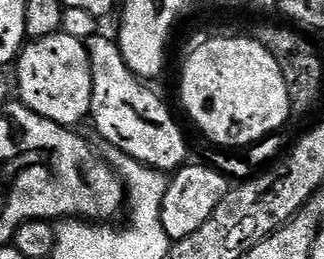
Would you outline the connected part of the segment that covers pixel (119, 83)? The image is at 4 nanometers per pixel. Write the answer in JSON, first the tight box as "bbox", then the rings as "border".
{"bbox":[85,34,187,174],"border":[[[105,34],[93,36],[85,41],[92,66],[92,102],[90,103],[89,119],[94,120],[94,128],[107,140],[111,149],[131,156],[136,162],[147,164],[150,168],[163,174],[173,174],[187,163],[186,136],[180,125],[174,121],[172,113],[166,109],[166,104],[149,88],[149,83],[143,82],[124,62],[122,52],[118,49],[117,39],[110,40]]]}

